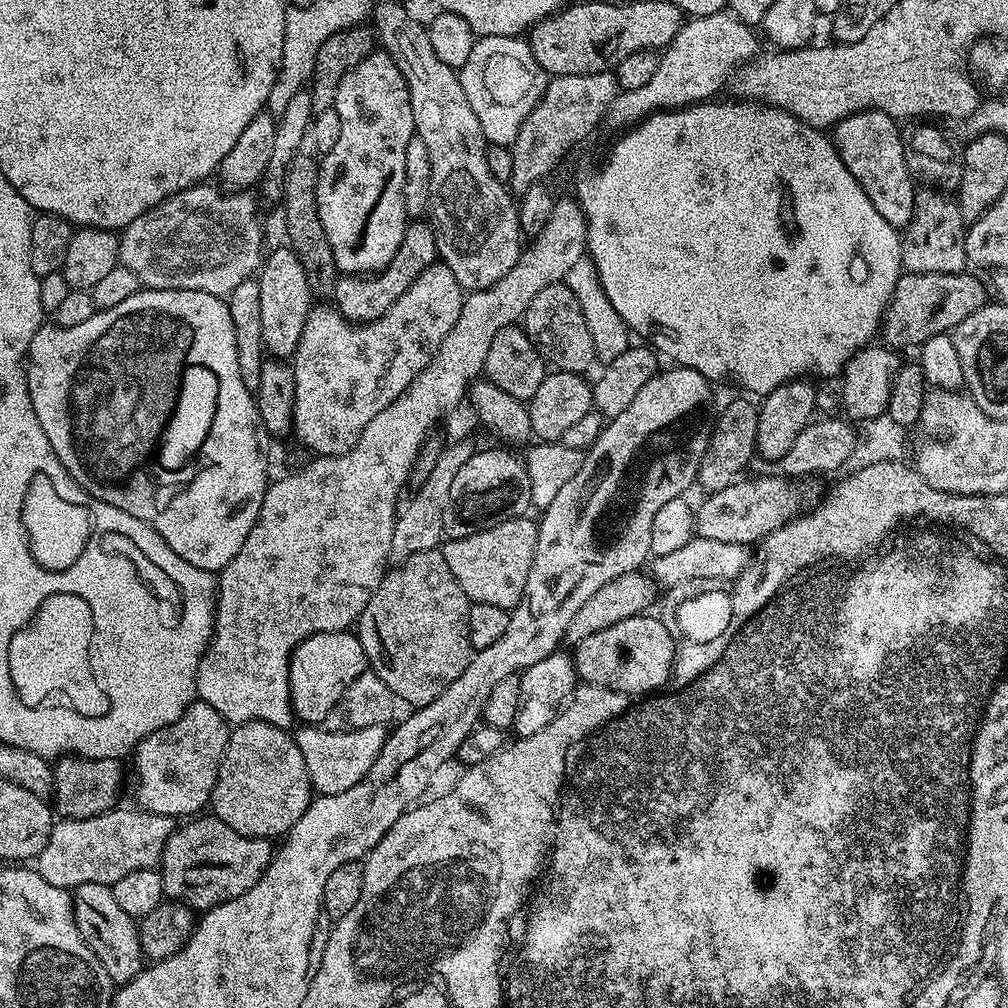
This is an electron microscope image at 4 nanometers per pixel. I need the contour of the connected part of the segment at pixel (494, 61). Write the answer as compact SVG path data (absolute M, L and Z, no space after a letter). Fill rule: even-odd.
M490 35L475 39L470 55L458 70L466 100L487 143L509 147L522 122L534 110L548 85L549 76L538 65L532 48L521 37Z

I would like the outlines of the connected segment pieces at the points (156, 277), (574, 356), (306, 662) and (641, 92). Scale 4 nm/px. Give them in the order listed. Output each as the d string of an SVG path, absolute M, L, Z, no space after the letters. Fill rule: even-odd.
M201 182L195 184L193 188L182 190L178 194L174 194L170 198L166 198L158 206L154 206L150 210L146 210L146 214L142 214L138 218L134 218L134 222L130 222L119 233L120 238L120 263L119 267L130 270L131 273L140 279L144 288L157 288L158 290L198 290L199 292L209 292L221 298L227 298L234 290L234 286L246 282L261 267L262 252L260 256L260 247L264 244L264 228L260 225L260 208L256 205L257 197L251 191L247 192L229 192L221 190L215 183Z
M567 283L546 286L546 290L540 291L534 302L530 302L522 327L553 369L584 374L591 364L597 363L594 338L590 338L582 306L578 306L578 298L574 298L574 290L570 290Z
M351 631L323 632L299 644L288 663L290 698L295 719L304 726L323 725L326 714L346 694L346 686L366 670L366 661L359 635Z
M728 10L691 17L681 24L678 34L659 53L658 70L654 70L650 82L646 82L646 86L638 86L638 90L617 91L608 109L607 126L623 129L657 110L682 108L715 97L724 79L726 84L741 64L755 60L761 51L761 37L756 37L752 32L755 32L753 25L744 24Z

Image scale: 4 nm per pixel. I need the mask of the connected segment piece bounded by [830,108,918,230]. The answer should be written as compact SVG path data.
M869 108L842 118L830 132L836 154L844 163L844 171L860 183L861 193L867 196L874 210L882 214L886 222L890 222L893 230L903 230L910 223L918 191L906 166L900 129L901 125L893 117L877 108Z

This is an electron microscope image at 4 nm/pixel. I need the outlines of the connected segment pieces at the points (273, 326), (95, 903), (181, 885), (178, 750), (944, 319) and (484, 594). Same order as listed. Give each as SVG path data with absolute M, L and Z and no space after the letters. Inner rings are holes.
M281 246L269 256L267 253L259 269L258 279L262 298L262 342L265 353L269 357L287 361L295 356L308 312L314 307L312 291L310 286L306 286L306 273L302 270L302 262L298 262L291 248Z
M83 884L71 889L74 922L78 926L78 934L94 950L98 962L112 979L113 985L119 986L130 982L145 967L146 957L140 945L140 930L137 921L128 916L114 902L114 894L107 884Z
M197 815L181 823L164 847L158 871L164 883L165 897L169 901L186 904L193 910L207 910L238 898L246 894L246 890L250 890L250 886L254 886L254 882L258 882L258 878L262 878L262 874L268 869L268 863L274 855L272 844L273 841L268 838L240 836L238 830L230 830L230 826L226 826L226 822L222 822L217 816Z
M199 698L170 726L154 730L135 749L136 800L145 812L173 818L192 818L209 803L218 778L220 760L228 745L230 725ZM200 808L200 809L199 809ZM184 816L184 817L180 817Z
M965 270L960 273L912 273L905 271L898 278L898 282L894 286L894 294L888 303L888 309L884 312L883 321L878 329L879 335L883 343L891 349L903 350L913 346L919 346L924 341L930 339L934 335L942 335L951 333L966 318L970 318L970 314L974 314L974 310L978 310L986 302L986 284L979 280L976 276L971 276L971 271Z
M527 515L515 516L506 522L498 522L498 526L490 526L490 530L478 530L478 534L466 538L443 541L446 566L450 566L450 574L454 574L471 603L490 602L490 606L511 610L524 597L526 578L530 578L540 533L537 521L528 519Z

